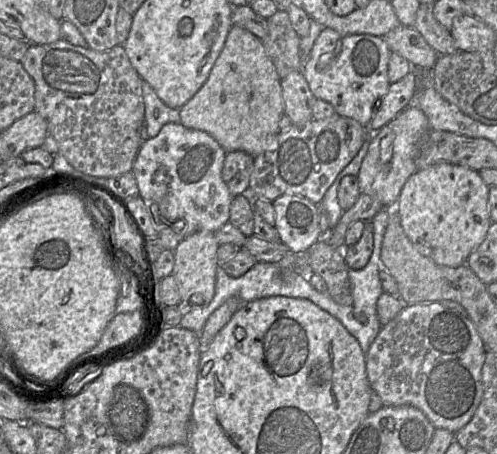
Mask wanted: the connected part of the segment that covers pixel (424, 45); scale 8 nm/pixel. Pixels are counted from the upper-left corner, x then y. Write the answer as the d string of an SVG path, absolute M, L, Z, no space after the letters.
M400 24L383 37L389 49L403 56L413 68L433 70L439 54L427 43L425 38L413 27Z

